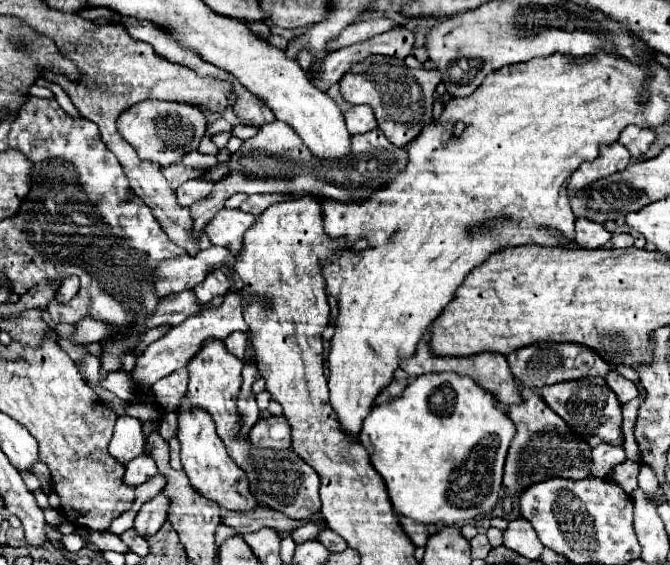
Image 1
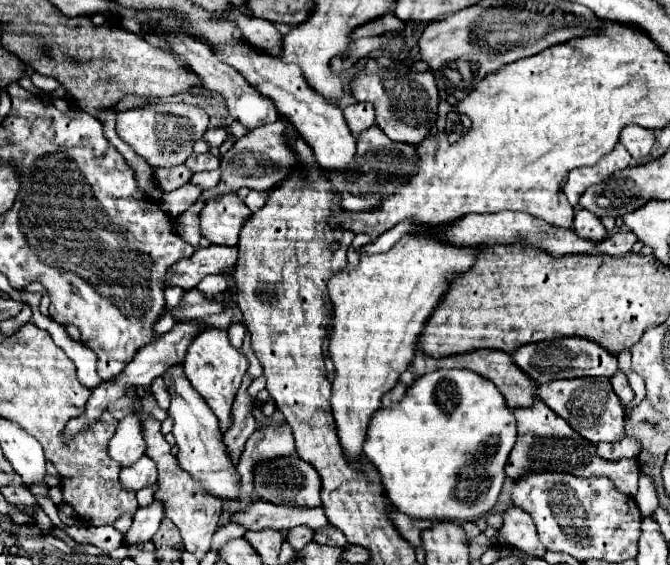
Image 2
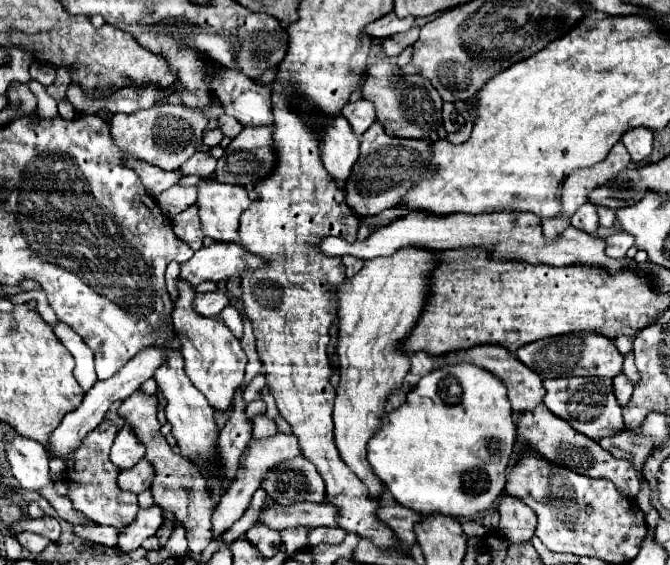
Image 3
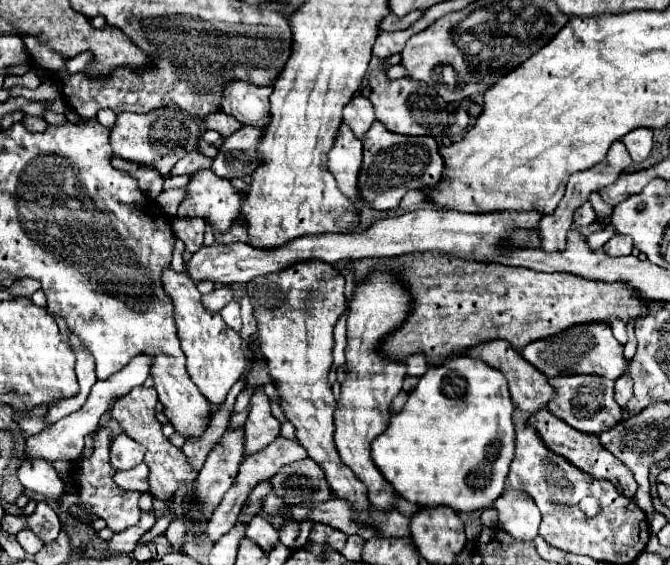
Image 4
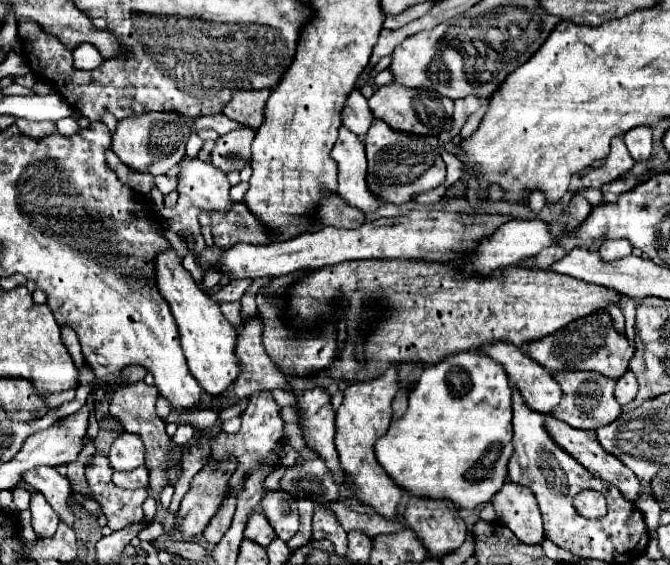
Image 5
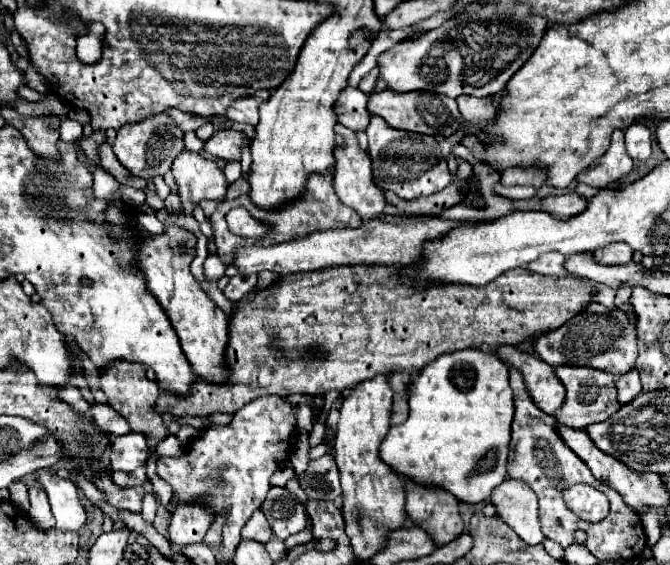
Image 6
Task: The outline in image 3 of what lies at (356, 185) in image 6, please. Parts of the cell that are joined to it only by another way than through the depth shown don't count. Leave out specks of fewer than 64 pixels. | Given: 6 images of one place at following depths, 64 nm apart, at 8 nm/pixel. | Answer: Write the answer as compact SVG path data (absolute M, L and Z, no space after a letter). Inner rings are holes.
M338 114L332 120L332 126L324 128L324 138L320 140L320 160L340 188L344 188L344 182L350 176L354 162L358 160L358 152L358 138L342 114Z

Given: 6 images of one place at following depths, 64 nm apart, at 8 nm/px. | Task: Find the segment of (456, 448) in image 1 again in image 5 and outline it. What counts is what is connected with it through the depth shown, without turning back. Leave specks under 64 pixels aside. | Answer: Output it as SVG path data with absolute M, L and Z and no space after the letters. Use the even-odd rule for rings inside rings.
M460 352L460 354L444 358L440 364L426 366L422 370L416 386L410 392L408 410L404 412L404 416L400 420L392 420L388 432L374 444L374 454L376 454L378 464L388 472L388 476L400 488L412 492L412 496L418 496L418 498L426 496L426 498L434 498L434 500L452 500L458 508L468 508L468 510L474 510L482 504L488 504L492 500L492 496L500 492L500 486L504 486L506 474L508 474L508 460L512 456L512 388L508 384L508 376L506 376L504 368L498 366L492 358L480 356L476 352Z

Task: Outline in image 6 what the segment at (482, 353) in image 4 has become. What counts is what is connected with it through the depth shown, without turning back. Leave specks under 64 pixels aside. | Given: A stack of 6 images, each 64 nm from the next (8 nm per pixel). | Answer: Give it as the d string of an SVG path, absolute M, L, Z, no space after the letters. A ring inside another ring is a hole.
M500 346L496 350L496 354L512 368L516 368L522 378L524 378L524 386L532 398L532 402L536 402L536 406L546 412L546 414L554 414L562 402L564 402L564 386L562 382L556 378L554 368L544 364L540 358L536 358L534 354L522 352L516 346Z

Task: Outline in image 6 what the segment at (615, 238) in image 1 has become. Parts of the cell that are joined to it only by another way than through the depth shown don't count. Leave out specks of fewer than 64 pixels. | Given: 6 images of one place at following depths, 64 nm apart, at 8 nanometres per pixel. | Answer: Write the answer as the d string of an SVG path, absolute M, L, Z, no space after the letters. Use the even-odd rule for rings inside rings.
M616 242L612 246L604 246L600 250L594 252L594 258L600 262L600 264L608 264L608 266L614 266L614 264L626 264L632 260L632 248L628 244L622 244L622 242Z

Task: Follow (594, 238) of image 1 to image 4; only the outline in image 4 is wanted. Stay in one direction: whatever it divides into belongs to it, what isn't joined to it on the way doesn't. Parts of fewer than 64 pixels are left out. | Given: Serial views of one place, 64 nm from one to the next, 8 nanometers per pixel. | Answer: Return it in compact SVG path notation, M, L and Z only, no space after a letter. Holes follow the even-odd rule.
M586 202L584 206L580 206L580 208L574 212L574 224L576 224L576 226L590 226L592 222L596 222L596 214L594 214L592 204Z

